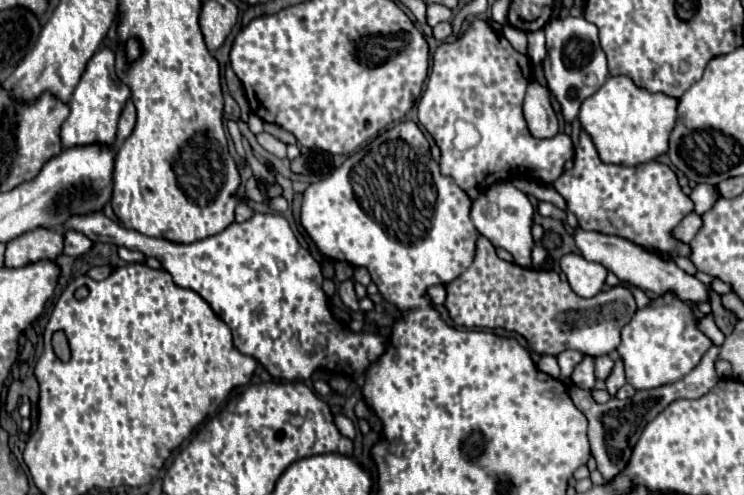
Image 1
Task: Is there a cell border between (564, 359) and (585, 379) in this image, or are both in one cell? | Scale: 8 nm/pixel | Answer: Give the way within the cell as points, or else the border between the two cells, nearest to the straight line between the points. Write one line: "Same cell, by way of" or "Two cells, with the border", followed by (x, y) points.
Two cells, with the border (571, 380), (572, 372), (575, 370), (575, 367), (579, 365), (580, 362), (582, 362), (582, 360), (584, 359), (584, 355)

